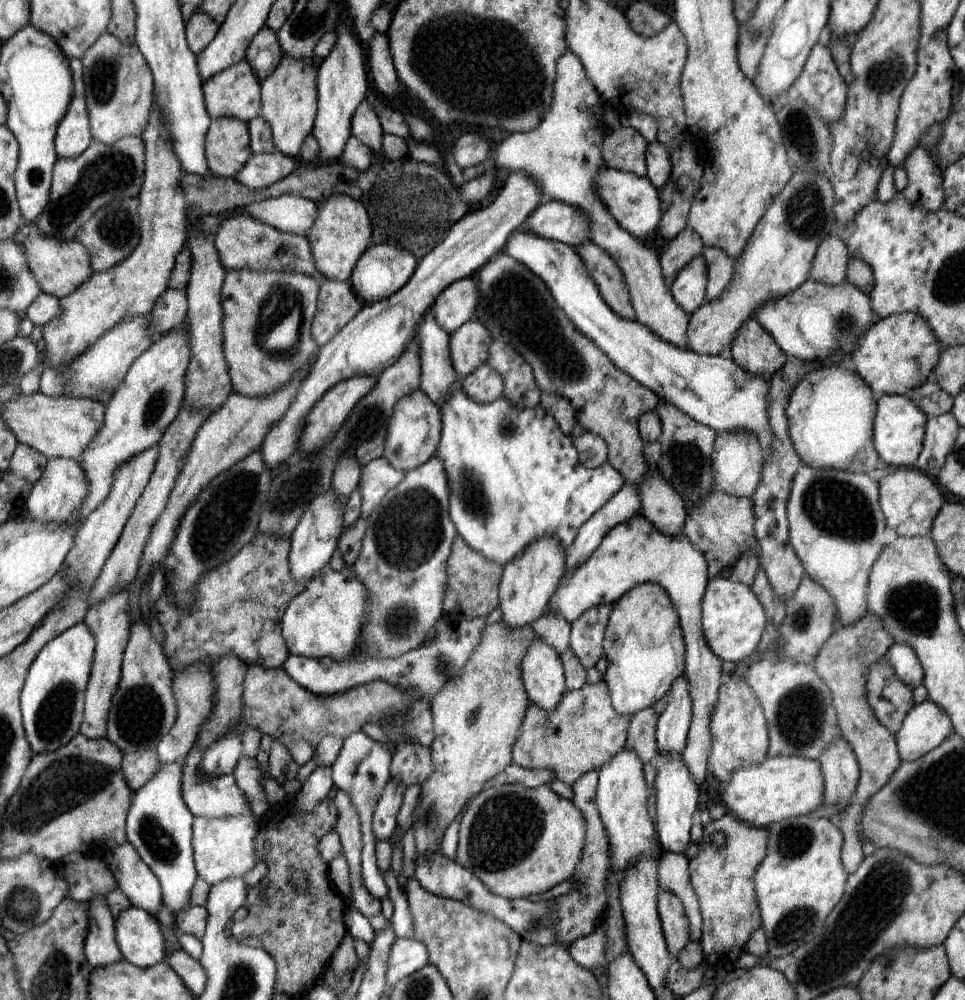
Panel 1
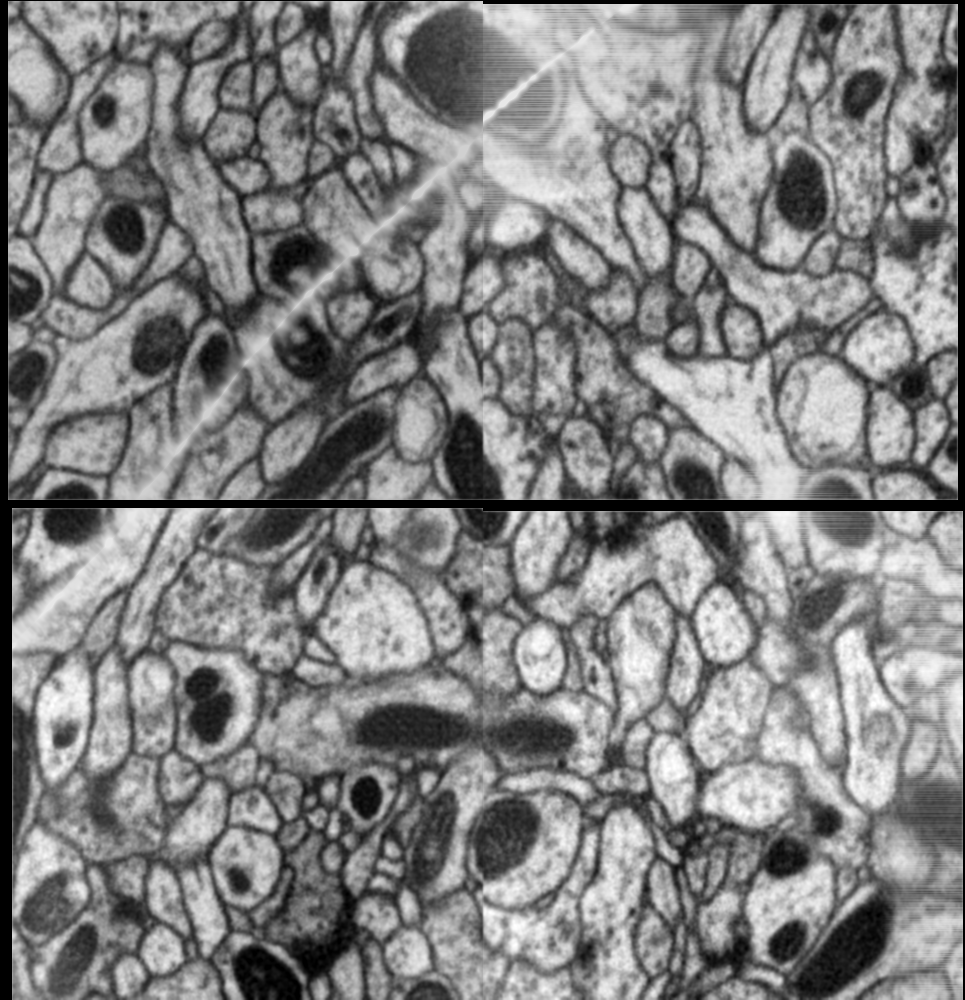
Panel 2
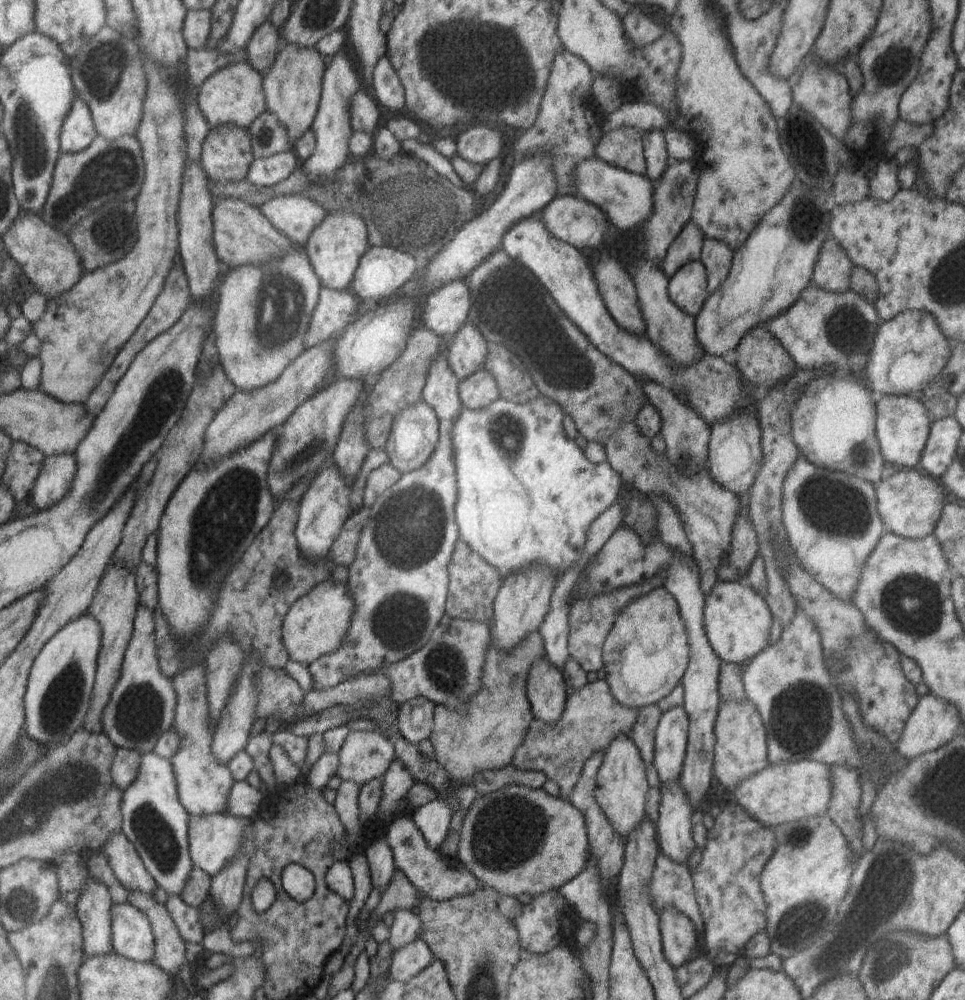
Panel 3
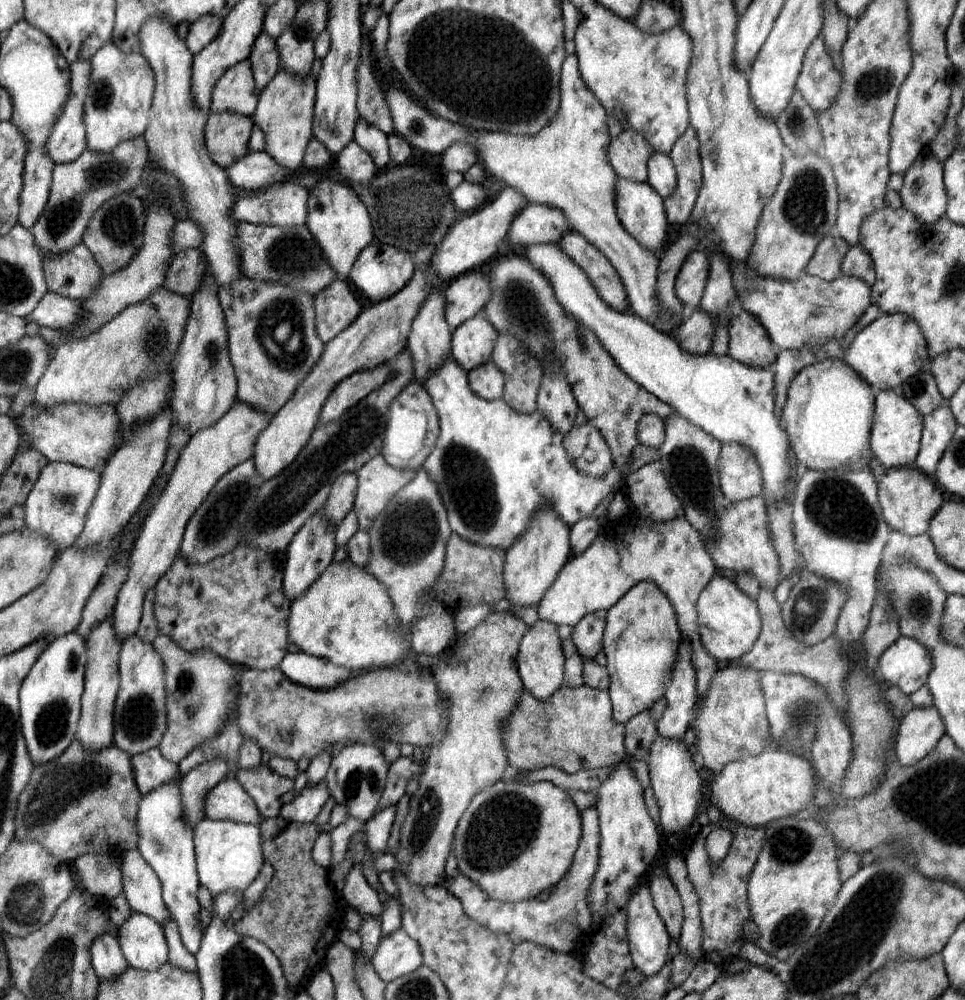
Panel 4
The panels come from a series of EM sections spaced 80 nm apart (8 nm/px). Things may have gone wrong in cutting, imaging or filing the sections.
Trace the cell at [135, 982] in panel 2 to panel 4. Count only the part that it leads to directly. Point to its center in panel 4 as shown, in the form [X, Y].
[109, 964]

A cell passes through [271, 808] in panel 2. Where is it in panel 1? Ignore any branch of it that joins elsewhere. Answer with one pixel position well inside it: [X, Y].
[220, 797]

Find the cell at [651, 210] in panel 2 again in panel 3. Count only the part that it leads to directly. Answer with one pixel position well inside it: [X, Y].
[626, 198]

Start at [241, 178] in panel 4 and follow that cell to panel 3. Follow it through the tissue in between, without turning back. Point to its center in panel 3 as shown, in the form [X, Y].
[265, 172]

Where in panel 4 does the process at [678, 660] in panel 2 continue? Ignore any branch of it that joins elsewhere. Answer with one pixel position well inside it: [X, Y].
[682, 692]

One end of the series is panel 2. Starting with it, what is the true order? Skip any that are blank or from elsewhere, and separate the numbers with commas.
2, 4, 1, 3

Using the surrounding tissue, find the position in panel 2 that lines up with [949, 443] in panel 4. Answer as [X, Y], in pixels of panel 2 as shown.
[946, 442]

